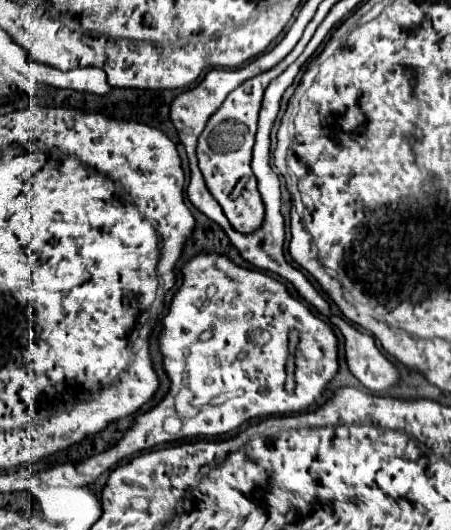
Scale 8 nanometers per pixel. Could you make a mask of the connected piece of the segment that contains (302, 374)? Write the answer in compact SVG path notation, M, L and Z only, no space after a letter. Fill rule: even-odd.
M199 254L183 266L183 284L177 290L177 294L173 296L171 310L163 322L165 322L165 328L159 336L159 342L161 342L163 366L171 378L169 394L153 410L137 416L135 426L107 452L97 454L77 466L71 466L71 464L57 466L55 478L53 478L55 484L65 482L69 486L85 486L85 484L91 484L93 480L97 480L103 472L115 468L125 458L129 458L137 452L149 450L157 444L173 442L173 440L187 438L187 436L221 436L221 434L239 430L249 420L301 412L317 402L317 398L321 396L327 382L339 370L337 338L335 338L329 324L325 324L321 318L311 314L305 303L293 298L285 290L285 286L281 282L277 282L275 278L271 278L269 274L239 268L229 258L219 256L219 254ZM209 328L213 330L213 336L209 340L201 340L201 334L207 332ZM291 330L299 332L299 340L293 350L289 350L289 332ZM291 354L293 354L293 362L295 362L295 376L293 376L295 386L291 390L287 390L285 378L287 378L287 360ZM183 386L195 394L195 400L191 402L191 406L195 408L195 416L191 416L191 418L181 416L175 408L175 396ZM223 394L225 394L225 398L221 398L221 402L217 404L217 398ZM169 416L181 418L183 426L181 426L179 434L169 434L163 430L163 420ZM67 468L75 470L75 474L73 472L63 474L63 470L67 470Z

